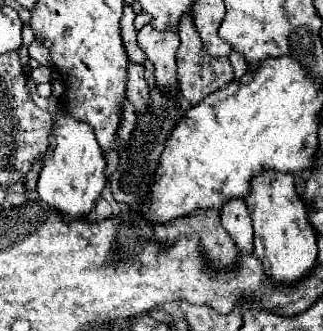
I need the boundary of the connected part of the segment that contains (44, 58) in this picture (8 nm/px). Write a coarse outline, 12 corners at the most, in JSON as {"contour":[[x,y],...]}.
{"contour":[[34,41],[28,47],[30,57],[40,65],[52,65],[49,50]]}

